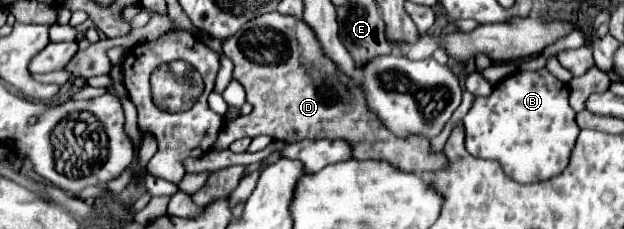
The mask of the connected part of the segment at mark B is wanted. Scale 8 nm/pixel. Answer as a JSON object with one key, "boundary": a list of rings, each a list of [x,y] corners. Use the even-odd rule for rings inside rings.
{"boundary":[[[548,68],[538,72],[516,72],[494,86],[486,98],[476,98],[464,116],[466,150],[476,158],[498,160],[504,172],[516,182],[540,182],[564,170],[578,138],[576,112],[568,104],[566,86],[550,74]]]}

